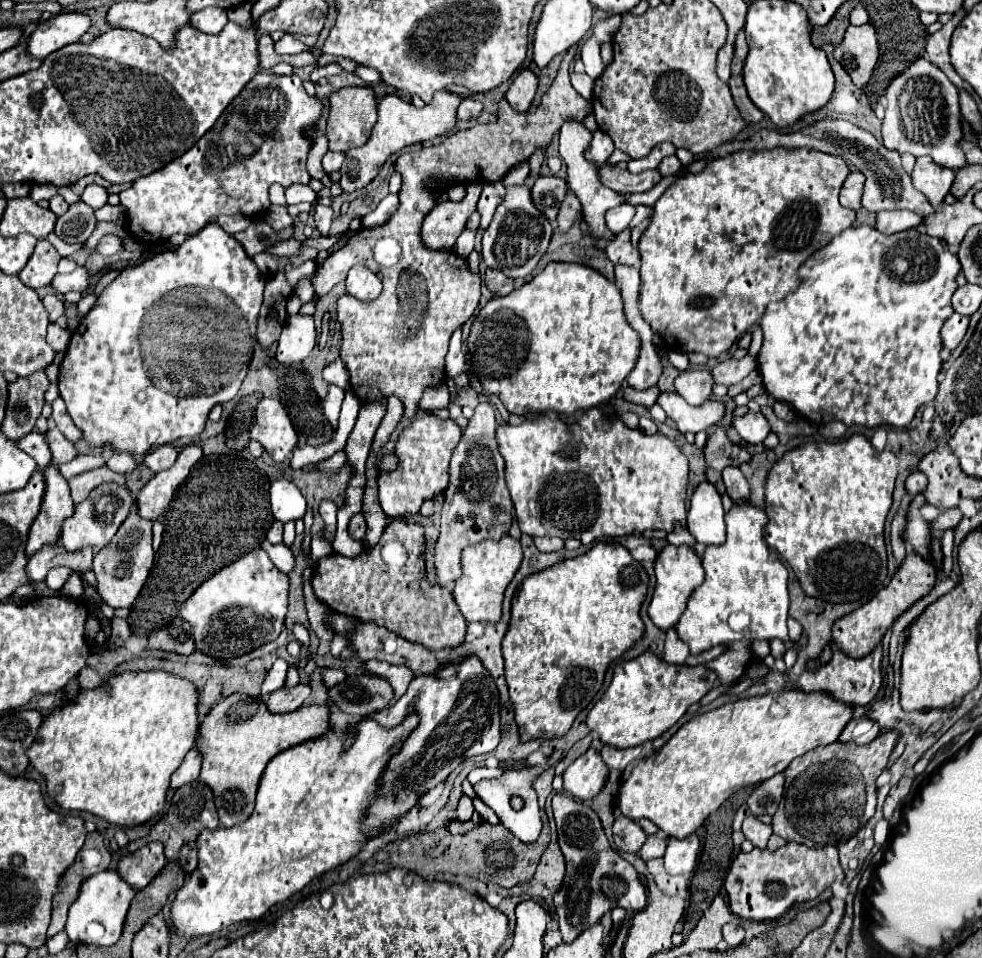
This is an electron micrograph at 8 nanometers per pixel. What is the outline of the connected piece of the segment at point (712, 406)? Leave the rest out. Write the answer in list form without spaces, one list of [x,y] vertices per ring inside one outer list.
[[[663,392],[659,396],[657,404],[677,424],[681,434],[687,434],[687,432],[697,434],[699,430],[707,430],[711,424],[721,420],[721,416],[725,412],[721,402],[707,400],[701,406],[691,406],[677,392]]]

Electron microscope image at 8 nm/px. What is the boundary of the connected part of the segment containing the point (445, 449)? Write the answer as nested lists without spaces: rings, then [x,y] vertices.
[[[417,416],[413,422],[397,436],[393,454],[399,464],[391,472],[379,472],[379,504],[385,514],[405,518],[419,514],[421,504],[427,498],[435,498],[449,486],[449,460],[455,446],[461,440],[461,428],[453,420],[441,420],[437,416]]]

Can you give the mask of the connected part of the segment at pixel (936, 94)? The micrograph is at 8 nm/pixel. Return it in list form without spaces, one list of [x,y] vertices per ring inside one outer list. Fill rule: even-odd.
[[[923,56],[917,58],[905,72],[901,72],[899,76],[895,76],[887,90],[885,90],[885,98],[887,98],[887,106],[885,106],[885,118],[881,124],[881,136],[883,136],[883,146],[885,148],[895,148],[901,154],[909,152],[915,158],[919,156],[929,156],[935,164],[957,170],[963,168],[965,156],[963,150],[959,148],[959,140],[963,138],[963,130],[961,130],[961,112],[959,112],[959,92],[957,88],[951,84],[951,80],[929,60],[925,60]]]

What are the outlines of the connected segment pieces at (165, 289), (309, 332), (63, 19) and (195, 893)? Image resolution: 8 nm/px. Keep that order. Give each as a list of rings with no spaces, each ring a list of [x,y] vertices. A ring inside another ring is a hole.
[[[217,222],[207,224],[201,232],[193,234],[183,242],[179,248],[171,252],[159,252],[141,264],[129,266],[121,270],[121,274],[99,294],[95,306],[89,310],[89,314],[81,320],[77,330],[71,336],[71,342],[67,346],[65,358],[61,362],[61,372],[59,372],[59,396],[63,398],[67,406],[67,414],[71,416],[73,424],[83,432],[83,438],[87,440],[89,448],[105,448],[111,446],[117,452],[129,452],[129,454],[145,454],[153,446],[161,446],[167,442],[175,442],[177,438],[193,438],[199,436],[205,428],[207,416],[213,406],[225,404],[231,398],[235,398],[249,362],[251,362],[251,350],[257,342],[257,318],[259,318],[259,308],[263,302],[263,288],[265,288],[265,276],[261,270],[255,266],[255,262],[245,254],[243,246],[229,236]],[[145,392],[145,400],[139,402],[137,394]]]
[[[303,314],[289,316],[279,338],[277,360],[283,364],[297,364],[309,356],[315,344],[317,344],[317,332],[313,316]]]
[[[61,12],[37,26],[27,40],[27,54],[35,60],[43,60],[51,52],[77,42],[89,30],[89,26],[89,16],[81,12]]]
[[[409,716],[395,728],[379,728],[373,720],[365,720],[357,726],[357,740],[347,752],[343,752],[343,740],[353,732],[351,728],[341,734],[331,730],[331,736],[325,736],[323,740],[309,740],[307,744],[299,744],[275,756],[263,772],[251,818],[233,828],[203,830],[199,834],[197,870],[189,874],[171,908],[177,932],[181,936],[195,938],[219,932],[235,922],[257,920],[271,906],[285,902],[289,896],[299,892],[315,876],[353,858],[369,840],[361,832],[359,822],[363,810],[377,794],[379,772],[383,770],[383,764],[387,764],[387,760],[401,748],[403,740],[407,740],[417,722],[417,716]]]

